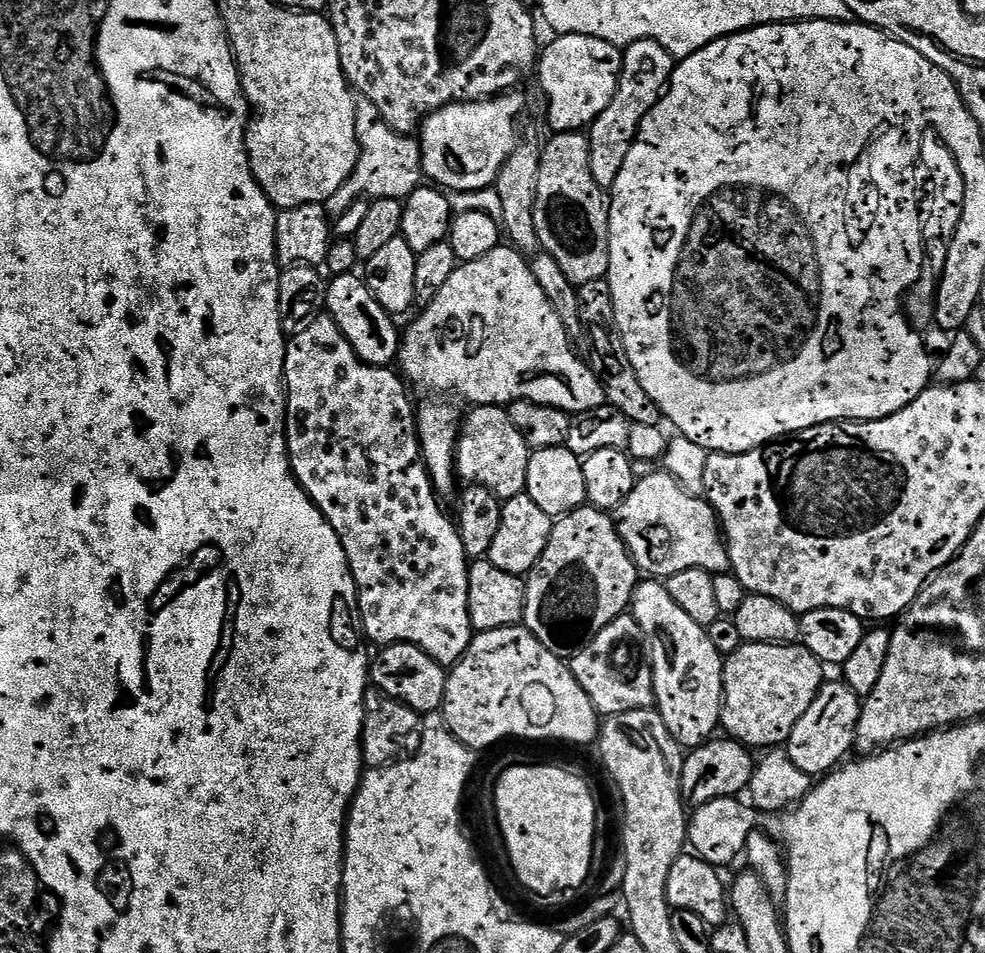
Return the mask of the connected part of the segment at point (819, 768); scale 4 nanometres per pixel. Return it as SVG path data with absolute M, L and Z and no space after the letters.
M840 678L829 679L820 687L810 710L794 726L786 745L788 756L810 777L820 778L833 771L845 759L843 756L853 751L861 707L862 698L850 685Z

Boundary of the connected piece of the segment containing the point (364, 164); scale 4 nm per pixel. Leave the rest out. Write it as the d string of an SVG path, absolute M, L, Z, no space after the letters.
M367 98L361 99L356 109L356 129L360 138L360 157L347 182L326 201L327 210L332 214L345 212L352 204L365 198L405 201L425 179L424 154L420 151L419 139L395 132L381 119L380 112Z

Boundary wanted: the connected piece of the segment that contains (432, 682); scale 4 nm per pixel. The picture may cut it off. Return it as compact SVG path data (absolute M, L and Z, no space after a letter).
M389 644L379 649L380 657L370 664L370 680L389 700L410 706L421 714L436 714L443 709L448 672L426 650L417 644Z

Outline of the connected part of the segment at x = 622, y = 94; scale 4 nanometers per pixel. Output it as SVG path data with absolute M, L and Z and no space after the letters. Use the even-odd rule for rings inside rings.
M639 40L629 44L623 49L622 55L624 69L620 72L620 89L607 110L590 125L592 173L605 190L611 189L612 183L618 178L646 114L650 114L650 110L668 91L672 72L677 66L672 53L657 40Z

